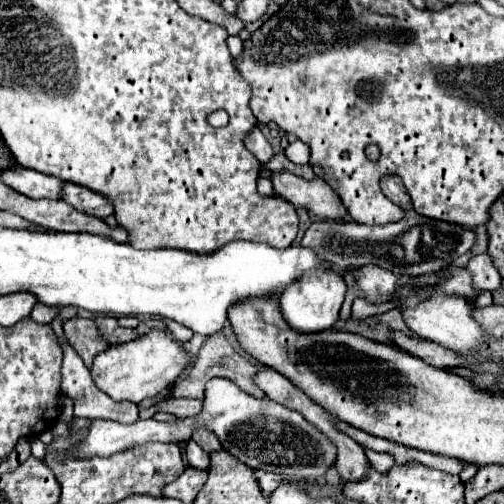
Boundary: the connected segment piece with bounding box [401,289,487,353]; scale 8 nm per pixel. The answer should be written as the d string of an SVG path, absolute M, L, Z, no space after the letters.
M435 289L427 301L421 301L415 307L405 307L401 309L403 321L405 325L419 337L435 341L443 347L455 349L459 353L469 353L475 347L479 347L483 341L487 341L487 335L483 333L483 329L479 329L479 325L475 325L475 319L471 317L471 305L467 299L459 297L459 295L449 295L443 293L441 289Z

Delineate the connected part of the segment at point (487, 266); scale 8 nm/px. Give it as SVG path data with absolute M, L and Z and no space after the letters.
M487 253L471 257L467 269L473 277L473 289L477 289L477 291L495 291L495 289L499 289L501 275L495 269L495 265L491 265L491 259L487 257Z

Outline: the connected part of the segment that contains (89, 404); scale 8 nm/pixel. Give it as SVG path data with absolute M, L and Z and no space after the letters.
M63 345L63 367L61 367L61 391L65 395L69 395L75 403L75 417L87 417L87 419L111 419L111 421L119 421L119 423L135 423L139 419L139 413L137 413L137 405L135 403L129 403L129 401L123 401L123 403L117 403L117 401L111 401L111 397L107 397L105 393L101 393L99 389L95 389L93 381L91 381L91 373L89 369L83 365L81 357L69 347L69 345Z

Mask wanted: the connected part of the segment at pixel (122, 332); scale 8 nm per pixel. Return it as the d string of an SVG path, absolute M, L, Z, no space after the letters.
M99 315L95 317L95 323L99 327L99 333L103 335L103 339L107 343L125 343L131 339L137 339L139 333L135 329L125 329L117 323L117 317L109 317L109 315Z

